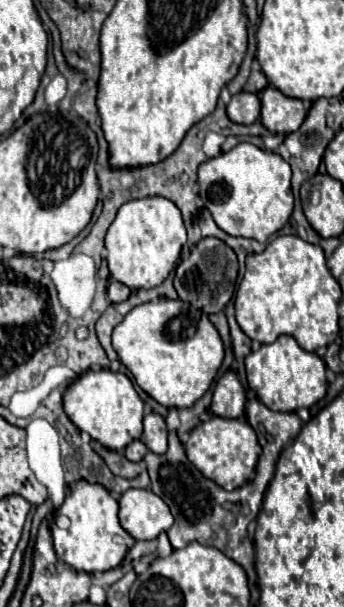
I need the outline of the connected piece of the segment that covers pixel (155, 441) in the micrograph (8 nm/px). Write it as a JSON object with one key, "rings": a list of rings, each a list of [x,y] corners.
{"rings":[[[148,413],[144,417],[144,433],[142,433],[140,441],[148,447],[148,451],[162,455],[168,447],[166,437],[168,437],[168,431],[166,431],[164,419],[158,413]]]}

